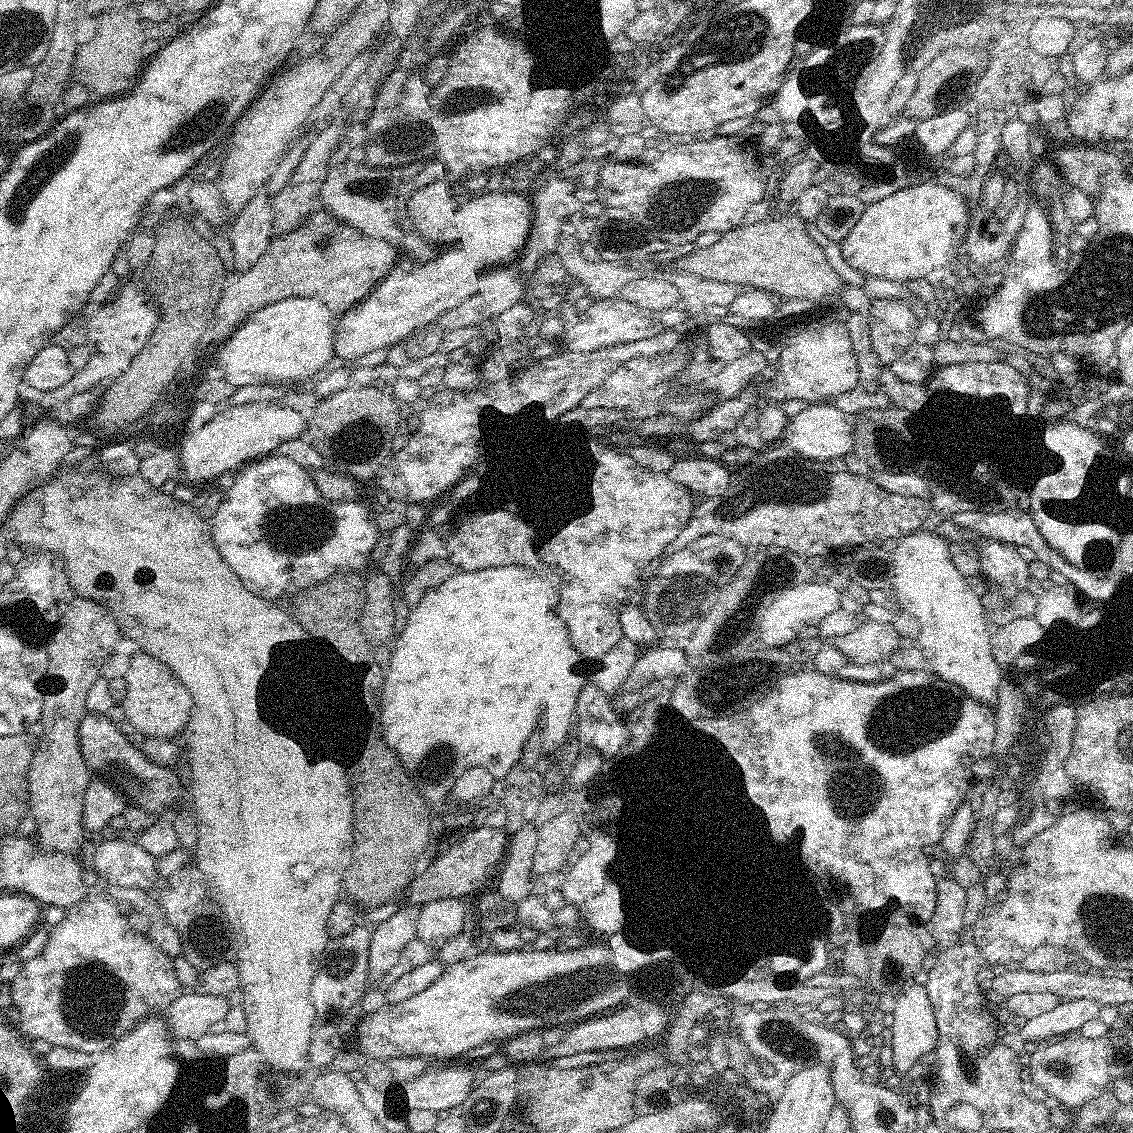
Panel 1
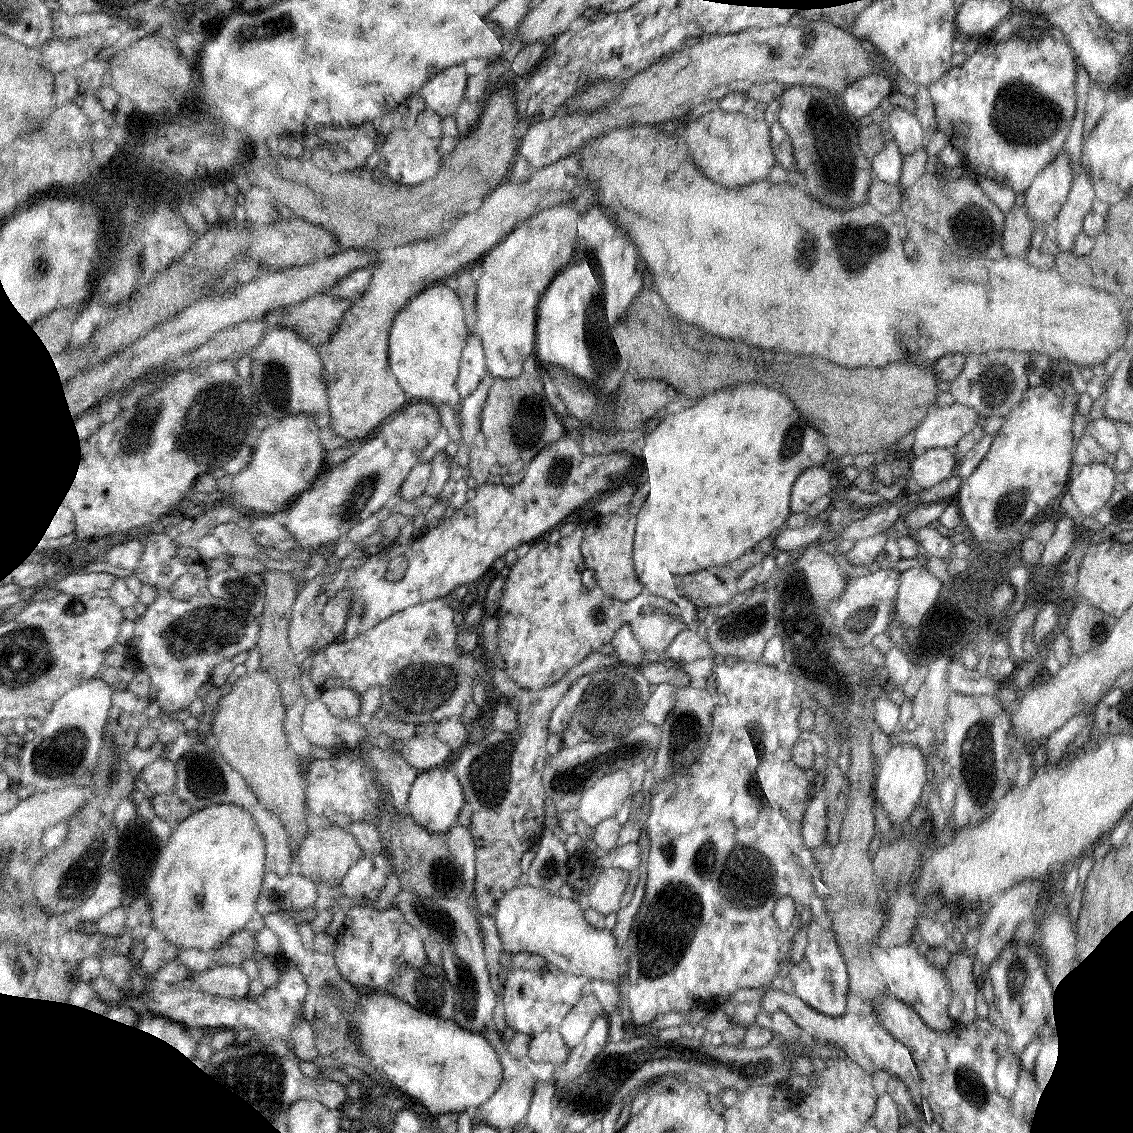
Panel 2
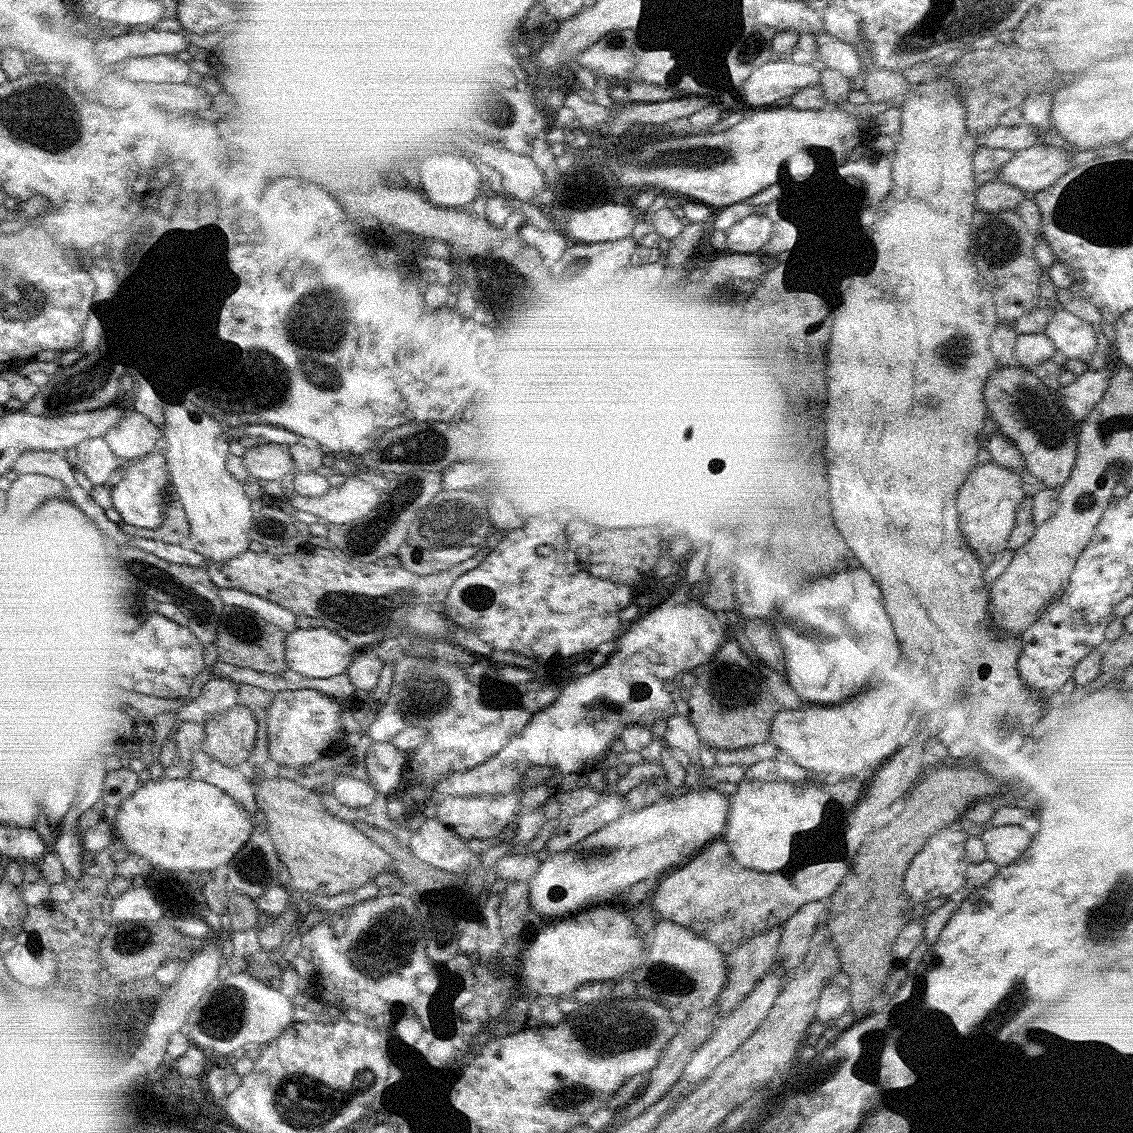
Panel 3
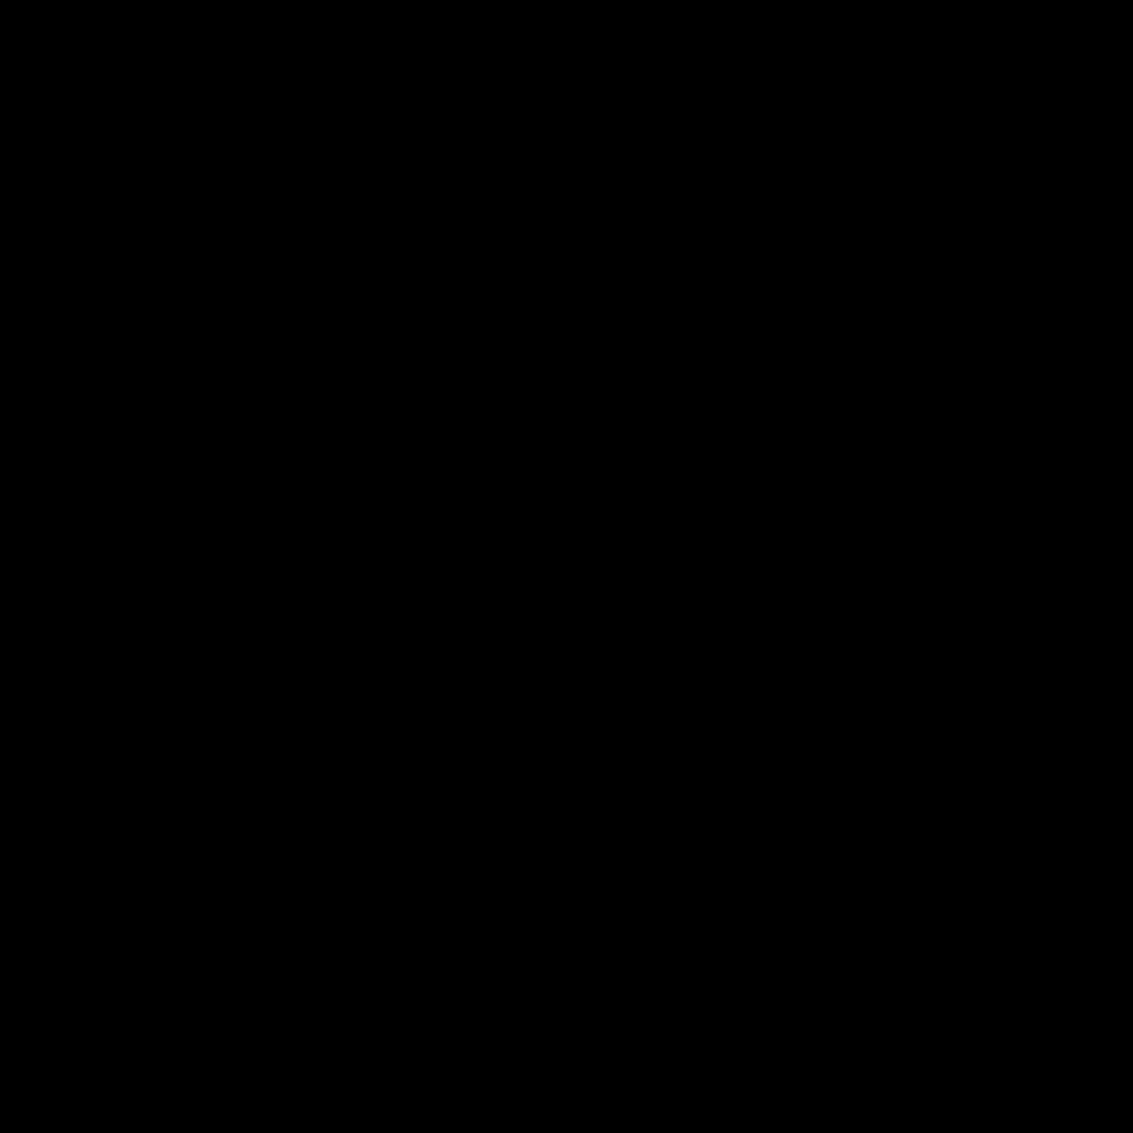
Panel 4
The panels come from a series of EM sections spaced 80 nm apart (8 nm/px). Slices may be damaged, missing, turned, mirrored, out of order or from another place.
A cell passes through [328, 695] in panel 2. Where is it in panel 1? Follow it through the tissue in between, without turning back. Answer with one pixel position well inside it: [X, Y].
[728, 344]

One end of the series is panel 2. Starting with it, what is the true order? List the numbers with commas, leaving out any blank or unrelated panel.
2, 3, 1

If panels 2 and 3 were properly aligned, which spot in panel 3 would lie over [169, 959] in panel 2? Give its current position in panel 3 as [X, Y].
[95, 827]

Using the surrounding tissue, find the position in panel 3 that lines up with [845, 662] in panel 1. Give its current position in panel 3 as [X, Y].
[300, 448]

